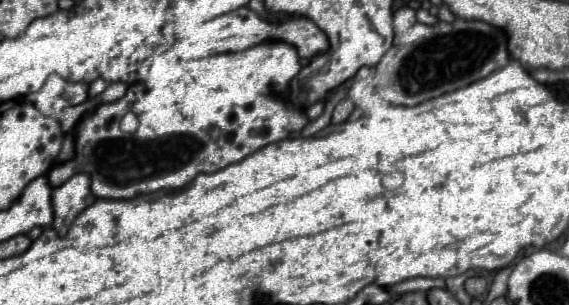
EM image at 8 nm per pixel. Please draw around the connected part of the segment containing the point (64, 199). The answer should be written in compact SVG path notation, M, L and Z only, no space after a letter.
M74 174L62 186L56 186L52 192L52 206L54 206L54 222L52 226L60 236L68 232L74 218L88 208L96 196L90 190L90 176L88 174Z

